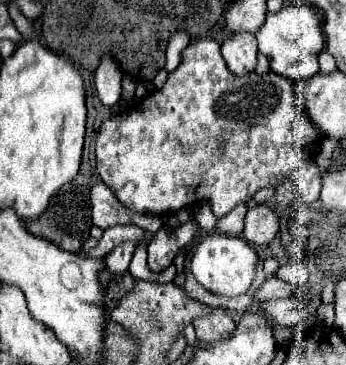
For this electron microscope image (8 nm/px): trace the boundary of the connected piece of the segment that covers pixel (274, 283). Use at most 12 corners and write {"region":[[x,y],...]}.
{"region":[[268,278],[256,290],[256,302],[298,294],[278,278]]}

